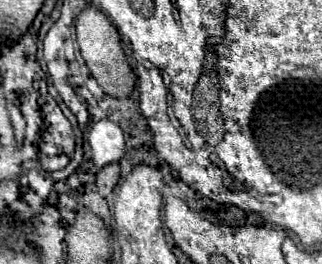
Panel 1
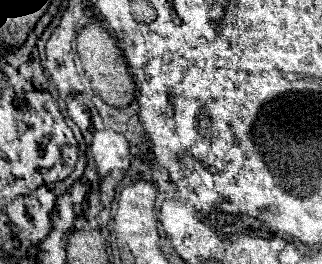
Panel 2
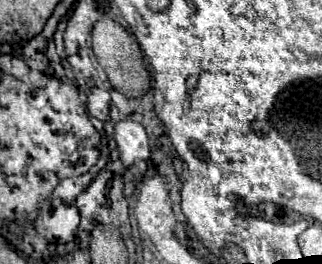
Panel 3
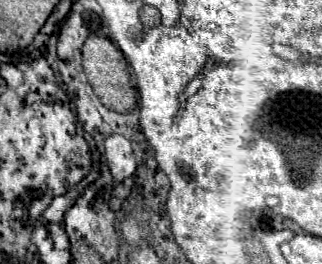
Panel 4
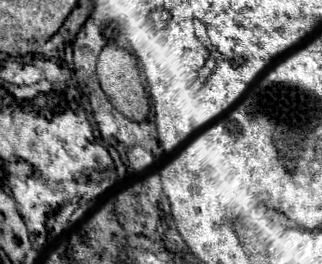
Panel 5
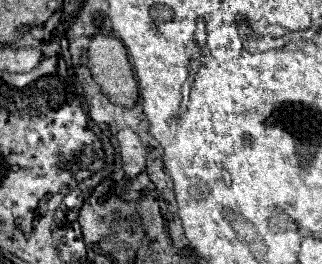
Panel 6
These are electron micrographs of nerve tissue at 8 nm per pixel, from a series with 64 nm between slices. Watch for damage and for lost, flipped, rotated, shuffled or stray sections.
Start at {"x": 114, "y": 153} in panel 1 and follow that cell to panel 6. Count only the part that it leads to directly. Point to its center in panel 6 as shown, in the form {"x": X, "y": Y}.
{"x": 132, "y": 151}

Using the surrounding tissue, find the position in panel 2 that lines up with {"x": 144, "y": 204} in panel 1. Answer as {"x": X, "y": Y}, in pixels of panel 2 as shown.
{"x": 141, "y": 213}

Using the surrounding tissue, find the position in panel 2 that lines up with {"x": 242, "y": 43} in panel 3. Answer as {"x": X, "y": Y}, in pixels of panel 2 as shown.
{"x": 229, "y": 56}

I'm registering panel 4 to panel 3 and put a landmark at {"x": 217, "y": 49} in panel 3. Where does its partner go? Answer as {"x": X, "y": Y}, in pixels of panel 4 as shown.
{"x": 204, "y": 67}

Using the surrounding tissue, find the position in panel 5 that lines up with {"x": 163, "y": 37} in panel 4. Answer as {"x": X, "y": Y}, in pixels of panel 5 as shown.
{"x": 167, "y": 37}

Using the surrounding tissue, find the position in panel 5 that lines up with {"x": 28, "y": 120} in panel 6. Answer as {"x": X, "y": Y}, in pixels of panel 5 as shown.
{"x": 35, "y": 127}

